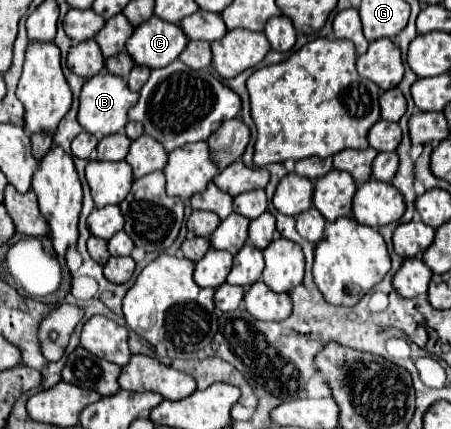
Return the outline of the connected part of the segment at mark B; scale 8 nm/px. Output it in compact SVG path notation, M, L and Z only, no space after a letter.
M98 73L90 79L86 79L82 93L80 93L80 109L78 109L78 123L84 127L84 131L90 131L94 137L102 139L106 135L118 133L128 123L128 111L138 103L140 95L128 89L128 83L124 77L116 77L110 73Z

